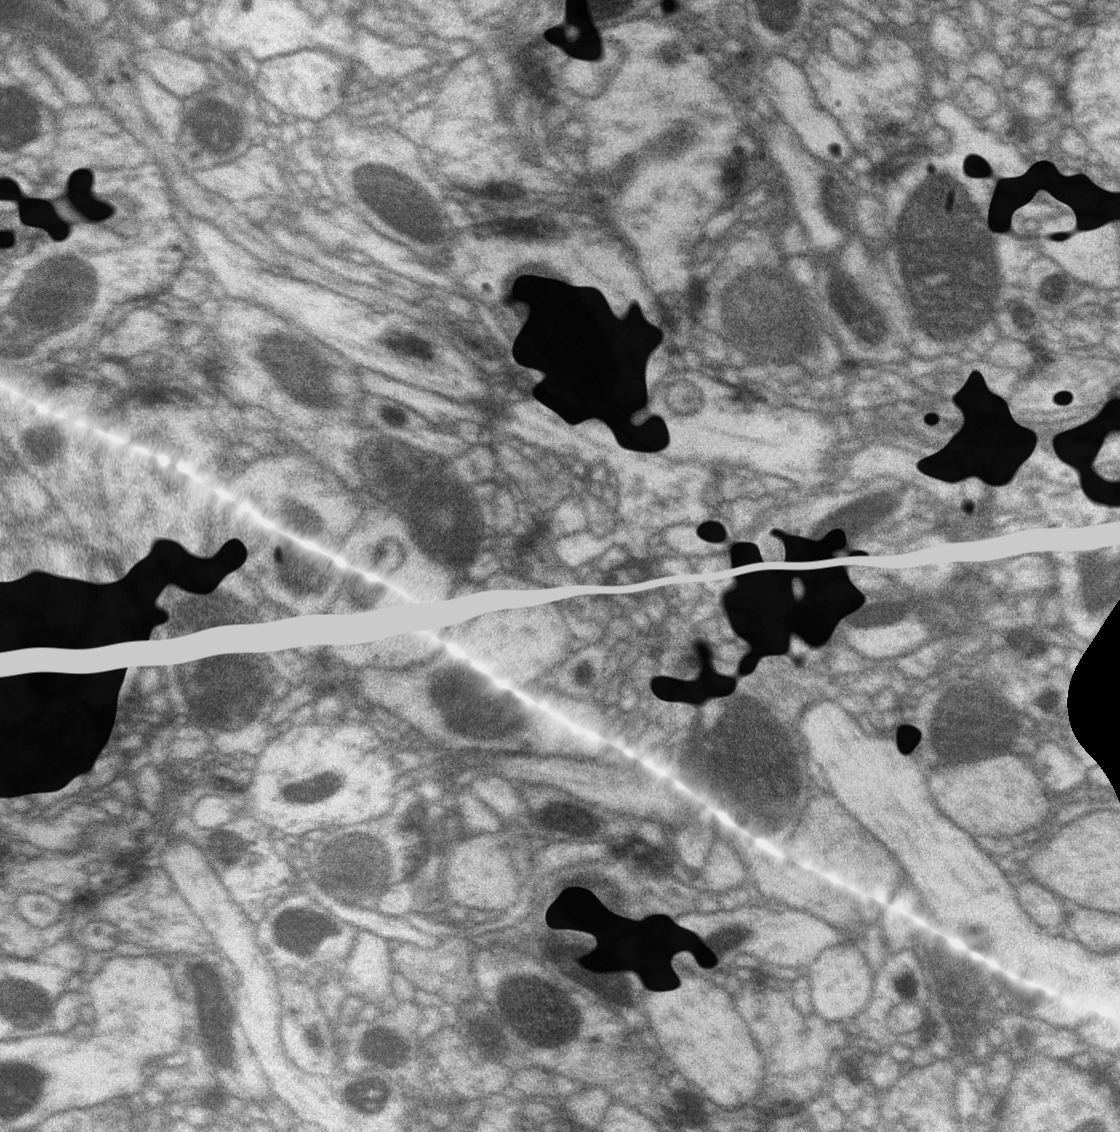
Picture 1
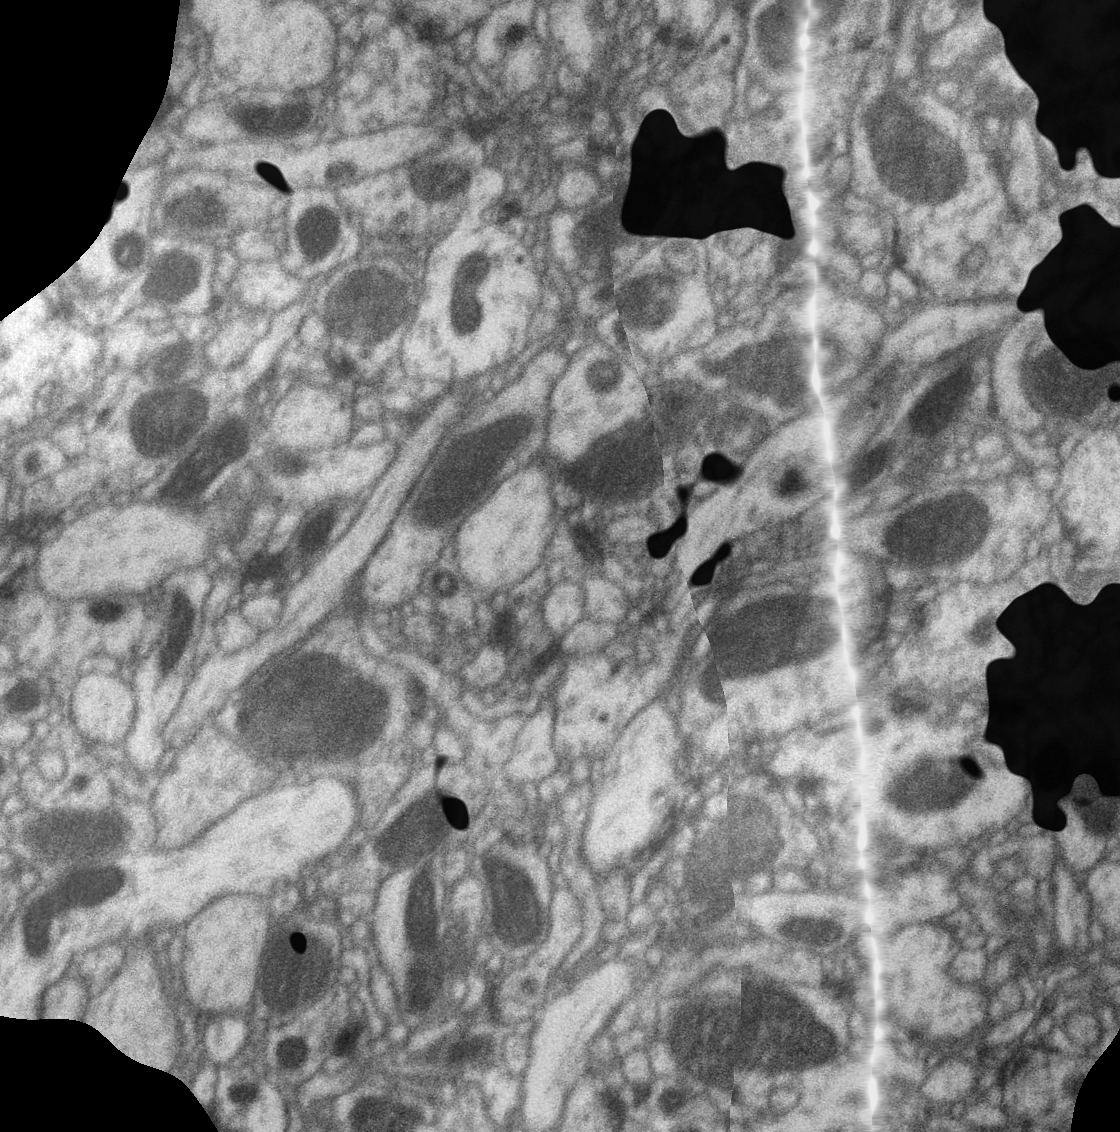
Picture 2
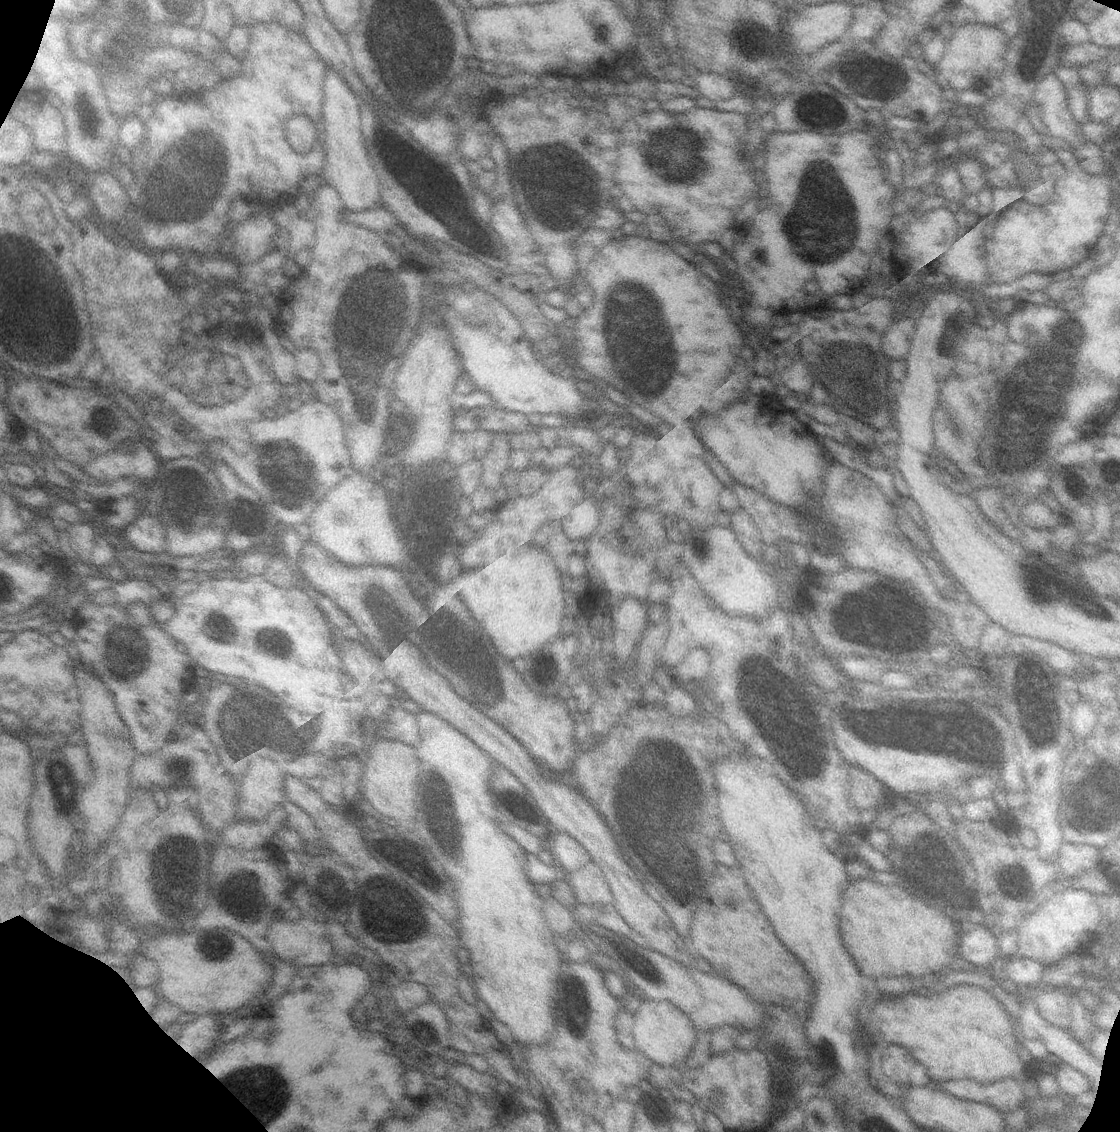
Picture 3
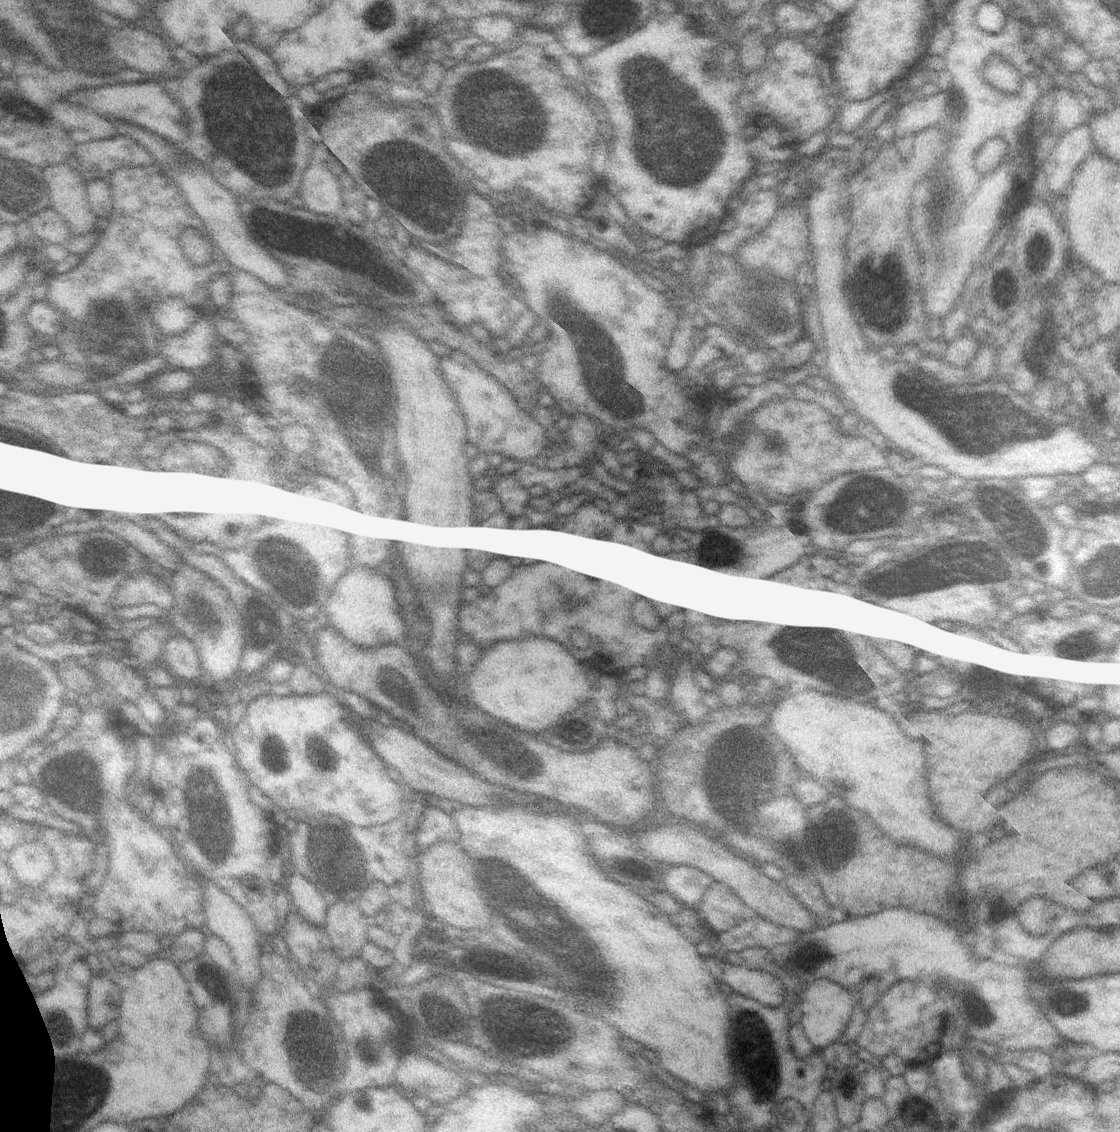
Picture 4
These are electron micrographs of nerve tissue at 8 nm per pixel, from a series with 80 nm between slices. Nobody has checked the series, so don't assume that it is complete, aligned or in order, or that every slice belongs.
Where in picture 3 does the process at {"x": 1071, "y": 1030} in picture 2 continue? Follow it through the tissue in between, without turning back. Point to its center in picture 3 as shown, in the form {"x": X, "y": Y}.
{"x": 1105, "y": 100}

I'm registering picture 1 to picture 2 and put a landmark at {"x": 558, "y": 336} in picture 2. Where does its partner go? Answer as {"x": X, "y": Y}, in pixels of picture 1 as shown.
{"x": 330, "y": 689}

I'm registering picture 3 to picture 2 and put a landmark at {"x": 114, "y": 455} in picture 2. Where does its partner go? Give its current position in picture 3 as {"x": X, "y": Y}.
{"x": 426, "y": 961}

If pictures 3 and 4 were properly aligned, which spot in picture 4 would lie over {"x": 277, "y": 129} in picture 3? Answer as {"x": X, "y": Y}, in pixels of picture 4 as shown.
{"x": 171, "y": 255}

